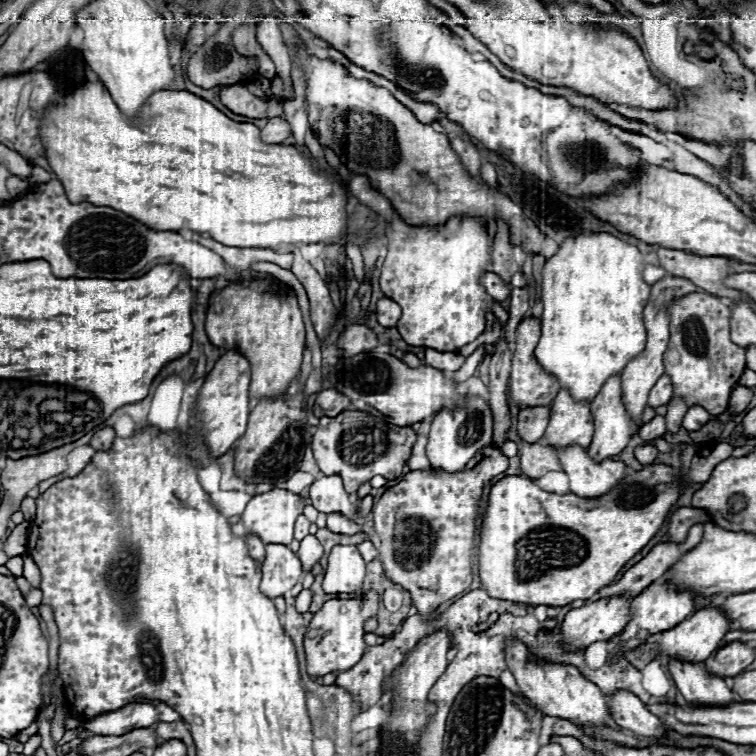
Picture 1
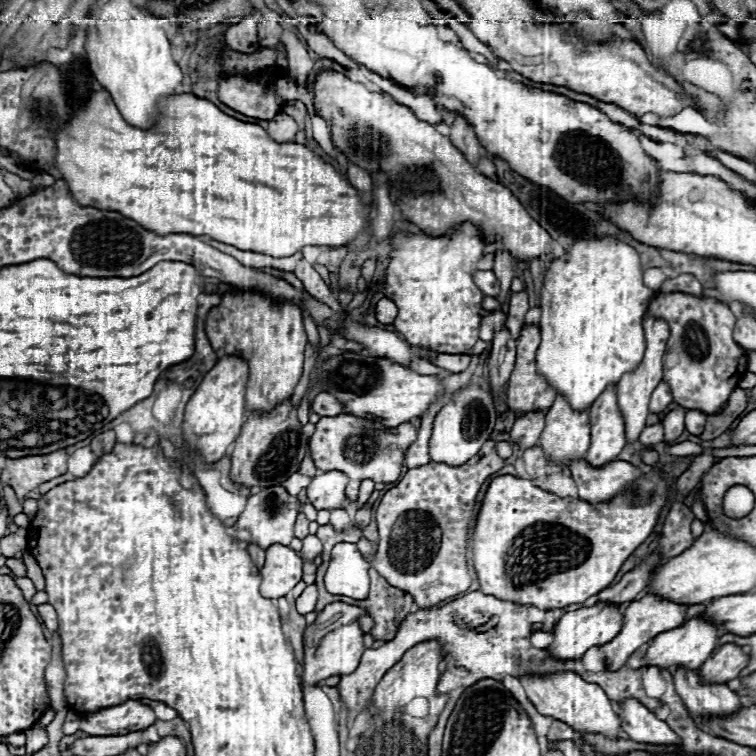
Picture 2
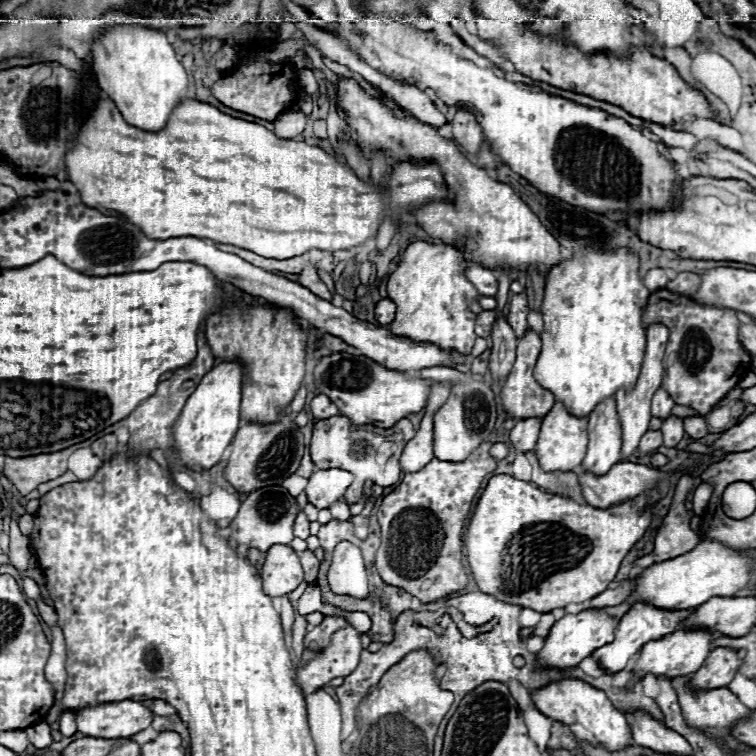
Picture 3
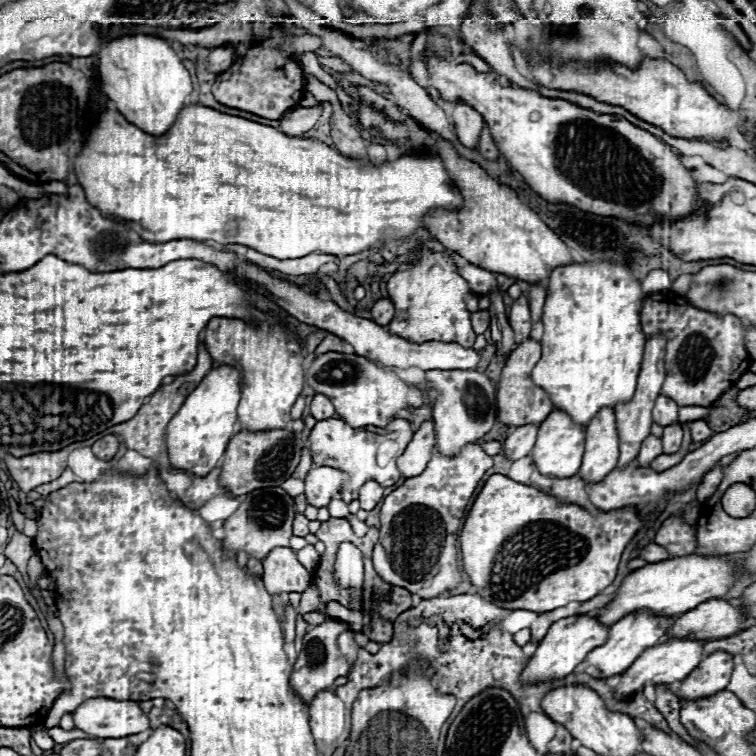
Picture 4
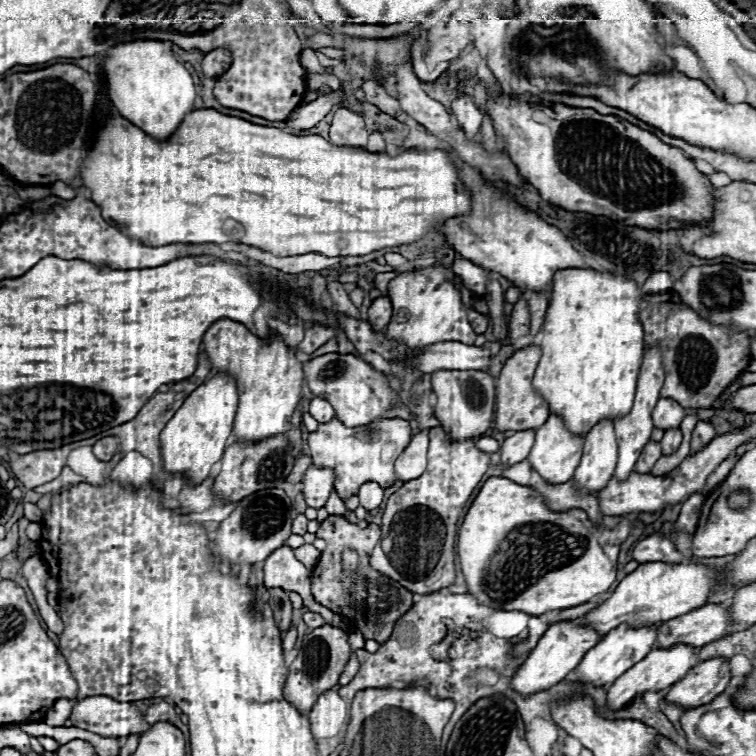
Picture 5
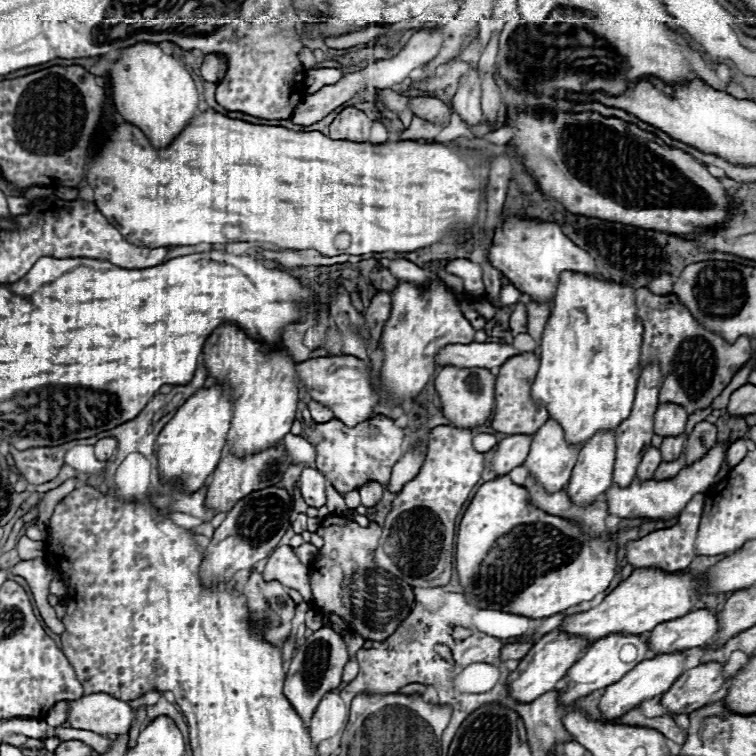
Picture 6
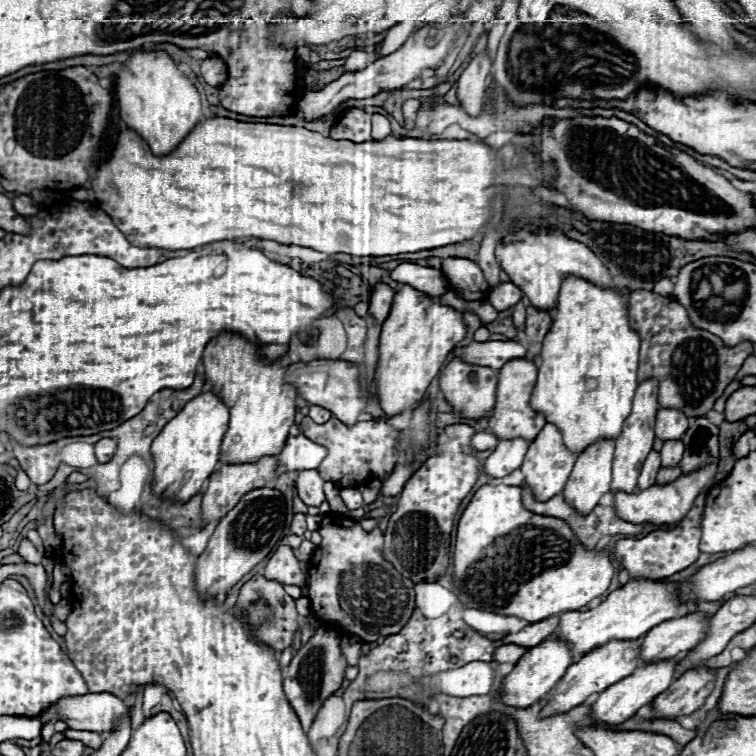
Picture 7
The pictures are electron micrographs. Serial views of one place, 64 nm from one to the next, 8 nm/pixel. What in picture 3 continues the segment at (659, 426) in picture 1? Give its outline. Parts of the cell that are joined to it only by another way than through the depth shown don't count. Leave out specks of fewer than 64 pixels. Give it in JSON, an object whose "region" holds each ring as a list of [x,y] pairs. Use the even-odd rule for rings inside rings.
{"region":[[[648,430],[642,440],[640,440],[640,454],[642,456],[650,456],[654,452],[658,452],[658,448],[662,446],[662,432],[656,432],[656,430]]]}

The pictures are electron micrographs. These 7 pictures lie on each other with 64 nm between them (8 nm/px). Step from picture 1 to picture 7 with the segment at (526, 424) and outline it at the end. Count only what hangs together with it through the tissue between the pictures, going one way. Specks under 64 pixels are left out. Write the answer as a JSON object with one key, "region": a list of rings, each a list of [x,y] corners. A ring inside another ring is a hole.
{"region":[[[502,440],[498,442],[496,450],[484,460],[482,472],[490,478],[504,478],[510,472],[518,470],[524,462],[524,456],[528,452],[526,440]]]}

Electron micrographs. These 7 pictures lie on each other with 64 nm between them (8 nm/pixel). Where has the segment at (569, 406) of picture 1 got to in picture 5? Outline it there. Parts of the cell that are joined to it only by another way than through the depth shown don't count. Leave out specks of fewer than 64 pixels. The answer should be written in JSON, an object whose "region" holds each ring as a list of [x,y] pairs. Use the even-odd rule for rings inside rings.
{"region":[[[552,414],[544,426],[536,430],[534,446],[528,454],[530,466],[550,484],[564,484],[580,462],[584,438],[572,436],[564,428],[564,420]]]}

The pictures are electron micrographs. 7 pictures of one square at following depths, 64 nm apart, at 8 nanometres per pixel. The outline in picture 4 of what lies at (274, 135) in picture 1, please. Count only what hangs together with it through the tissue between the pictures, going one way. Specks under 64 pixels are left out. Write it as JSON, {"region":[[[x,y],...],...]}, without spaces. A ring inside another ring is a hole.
{"region":[[[318,102],[312,108],[298,106],[298,108],[290,110],[290,112],[286,112],[284,118],[280,120],[280,130],[284,134],[288,134],[288,136],[300,136],[300,134],[308,132],[318,122],[318,118],[322,114],[322,108],[324,108],[322,102]]]}

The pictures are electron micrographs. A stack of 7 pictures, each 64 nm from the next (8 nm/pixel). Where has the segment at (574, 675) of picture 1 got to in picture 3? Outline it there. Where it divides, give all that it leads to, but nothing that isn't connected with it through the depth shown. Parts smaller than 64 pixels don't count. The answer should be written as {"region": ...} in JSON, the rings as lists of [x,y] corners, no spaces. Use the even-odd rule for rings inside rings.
{"region":[[[568,678],[568,680],[552,682],[546,688],[542,688],[540,692],[534,692],[532,700],[542,714],[570,726],[572,734],[580,742],[588,742],[592,746],[602,746],[610,752],[624,750],[624,748],[630,748],[634,744],[632,730],[630,730],[630,724],[626,720],[626,714],[612,708],[612,704],[604,696],[604,692],[600,692],[598,688],[592,688],[590,684],[584,684],[582,680]]]}

